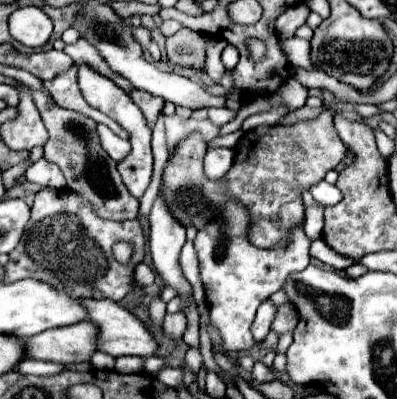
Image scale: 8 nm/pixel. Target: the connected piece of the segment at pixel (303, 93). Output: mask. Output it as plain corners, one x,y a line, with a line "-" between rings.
289,78
277,92
270,96
259,97
255,101
243,105
234,120
222,126
220,136
225,136
241,128
243,121
252,114
269,111
279,106
286,106
295,110
305,105
308,98
308,89
296,79

